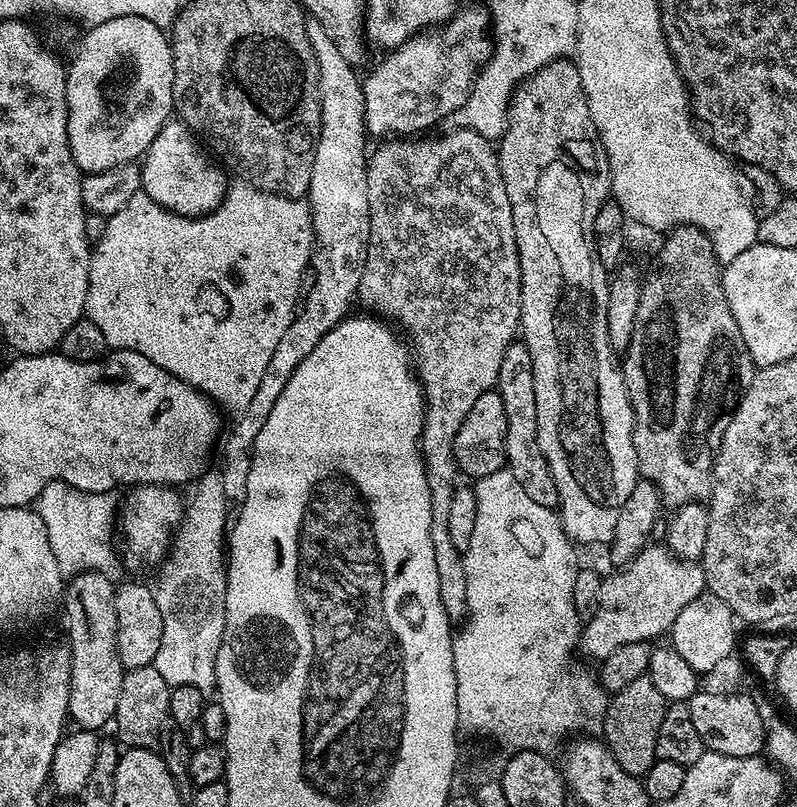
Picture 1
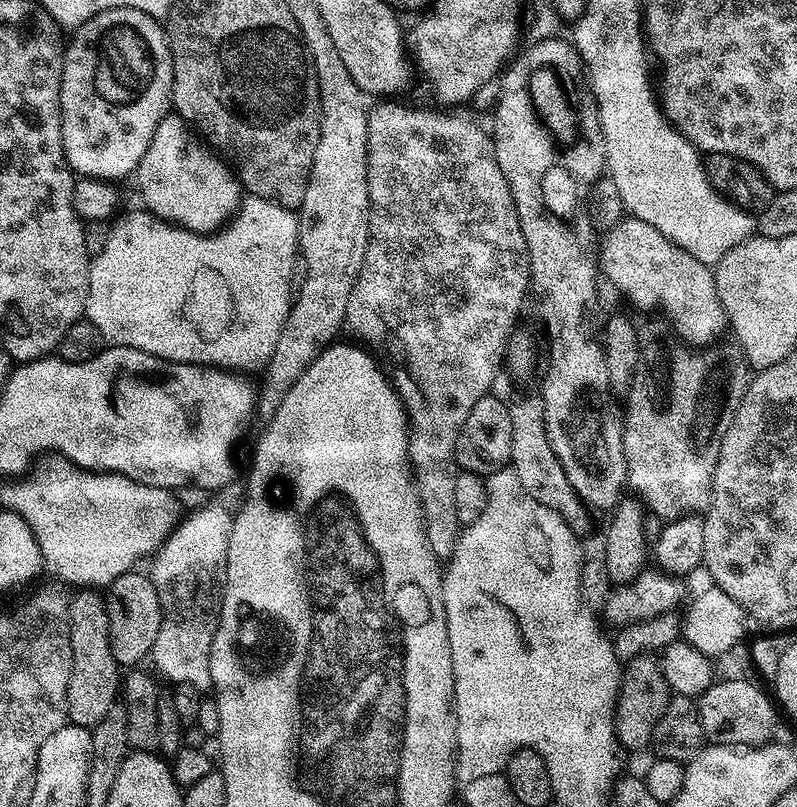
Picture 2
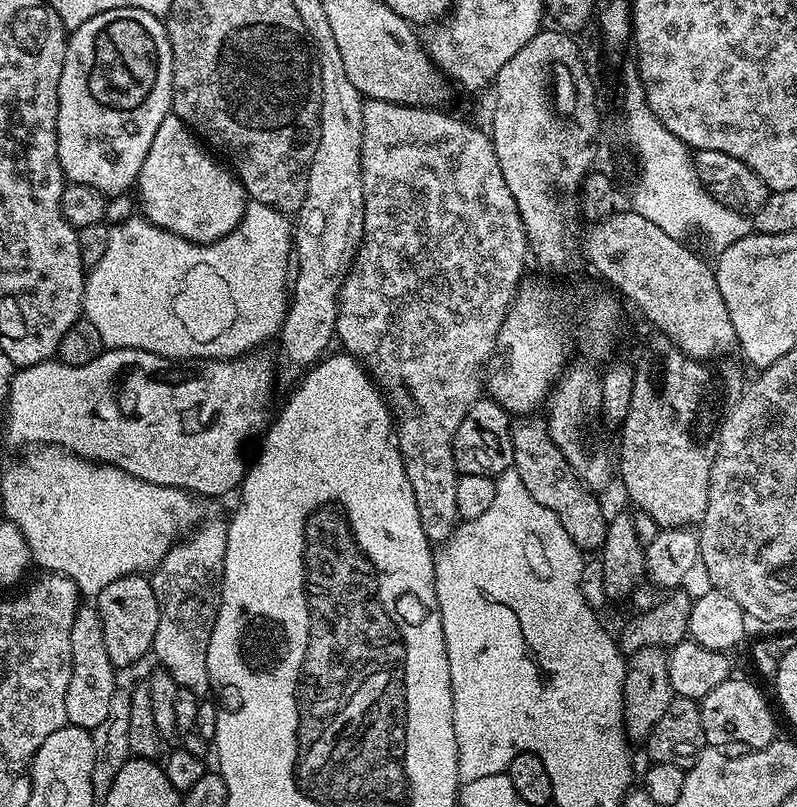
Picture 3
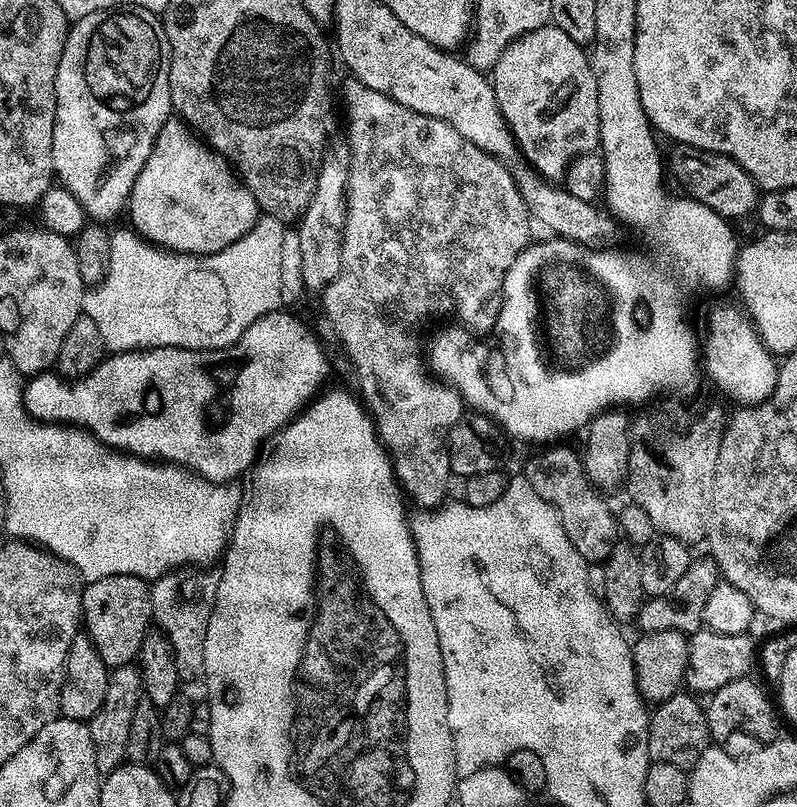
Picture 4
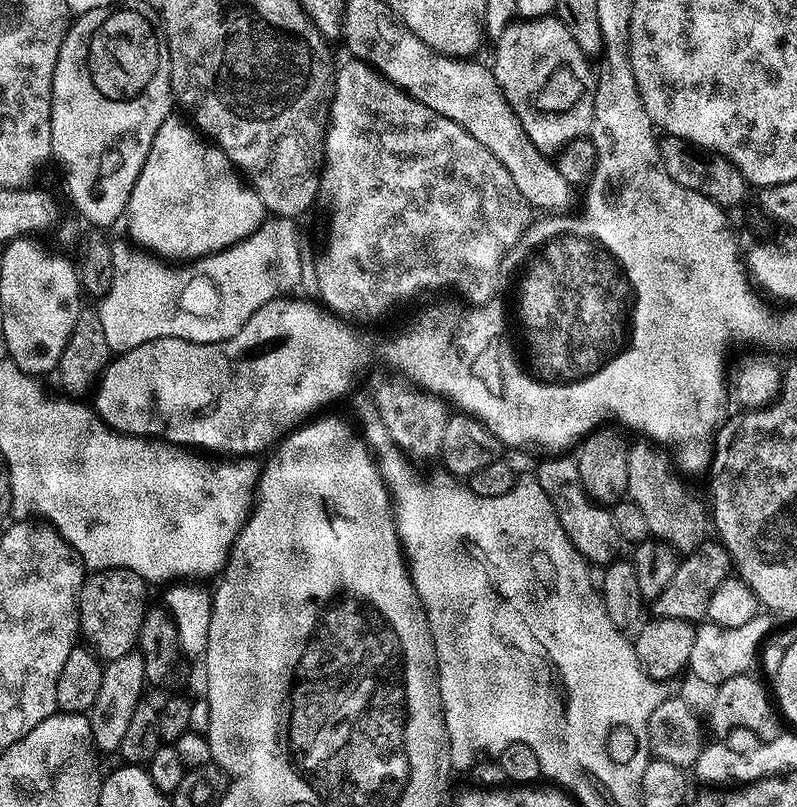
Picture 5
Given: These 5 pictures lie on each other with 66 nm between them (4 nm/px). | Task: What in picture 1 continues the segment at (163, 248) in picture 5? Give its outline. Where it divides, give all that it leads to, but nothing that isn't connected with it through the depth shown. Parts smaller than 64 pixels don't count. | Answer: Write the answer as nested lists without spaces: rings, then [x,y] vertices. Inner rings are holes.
[[[172,118],[162,126],[158,138],[154,138],[154,142],[142,157],[140,187],[147,196],[154,198],[154,202],[158,202],[158,206],[176,212],[179,216],[207,216],[224,200],[224,194],[230,187],[230,180],[225,169],[206,151],[205,145],[198,139],[196,133],[183,120]]]

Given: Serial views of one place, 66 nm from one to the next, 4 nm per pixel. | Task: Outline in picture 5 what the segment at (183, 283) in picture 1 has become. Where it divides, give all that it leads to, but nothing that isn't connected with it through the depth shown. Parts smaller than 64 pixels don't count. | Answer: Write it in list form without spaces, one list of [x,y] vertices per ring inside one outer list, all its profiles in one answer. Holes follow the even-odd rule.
[[[262,226],[257,232],[226,250],[215,252],[213,256],[202,256],[198,260],[181,263],[179,266],[128,244],[113,243],[114,278],[110,282],[110,290],[98,300],[102,331],[106,333],[106,342],[113,353],[129,352],[132,348],[158,339],[182,339],[195,344],[229,340],[234,338],[234,334],[238,334],[242,326],[246,326],[248,319],[257,310],[277,299],[277,243],[271,227]]]

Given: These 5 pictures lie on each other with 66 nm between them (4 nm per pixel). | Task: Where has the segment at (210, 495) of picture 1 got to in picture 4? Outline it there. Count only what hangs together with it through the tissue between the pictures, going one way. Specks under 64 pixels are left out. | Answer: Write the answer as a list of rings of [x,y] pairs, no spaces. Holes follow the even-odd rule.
[[[181,566],[159,576],[151,585],[152,614],[159,631],[176,653],[176,669],[181,681],[201,679],[204,671],[206,626],[216,605],[219,571],[208,566]]]

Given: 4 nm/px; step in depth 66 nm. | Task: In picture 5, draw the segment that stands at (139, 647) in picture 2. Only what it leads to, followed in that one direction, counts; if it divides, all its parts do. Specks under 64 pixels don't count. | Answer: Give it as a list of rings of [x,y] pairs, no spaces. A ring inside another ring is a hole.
[[[107,568],[105,570],[96,570],[91,573],[85,579],[82,590],[80,591],[80,631],[82,633],[83,639],[85,640],[87,647],[91,648],[97,656],[100,657],[101,661],[107,662],[114,659],[120,659],[127,652],[133,651],[137,647],[138,641],[140,639],[140,631],[142,630],[142,622],[144,621],[144,613],[146,611],[146,603],[144,604],[144,599],[147,598],[148,592],[146,589],[146,582],[138,574],[134,574],[130,570],[125,568]]]

